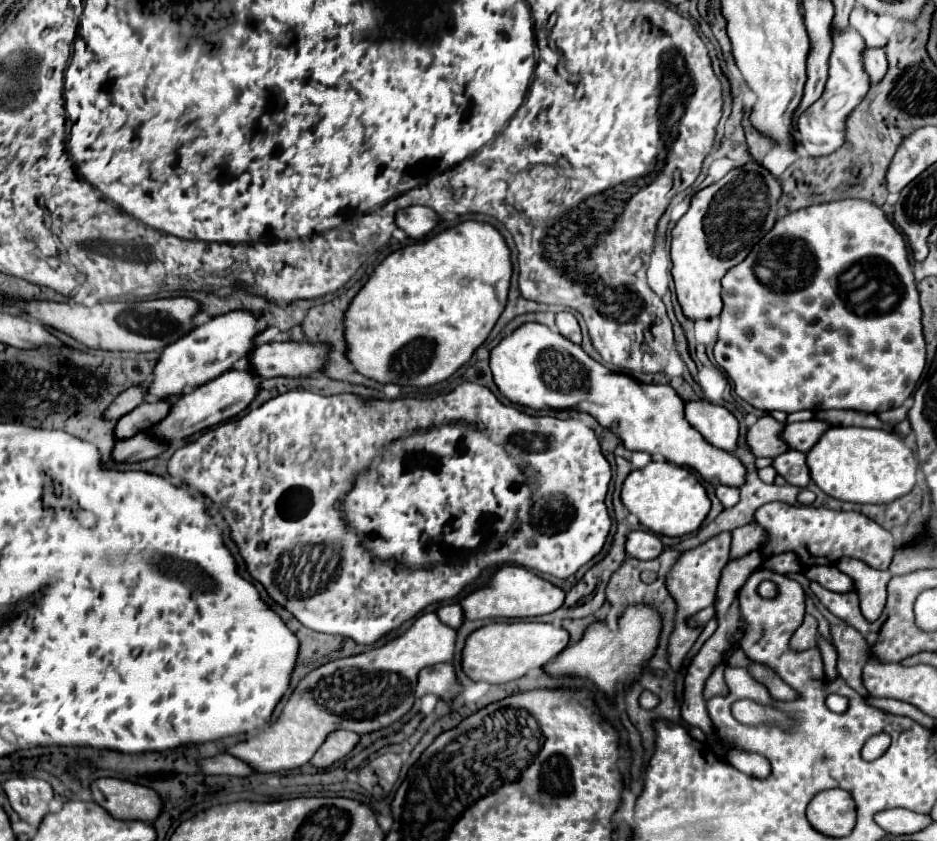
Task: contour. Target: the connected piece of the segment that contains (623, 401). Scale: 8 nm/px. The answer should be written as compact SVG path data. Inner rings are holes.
M525 323L491 351L491 371L499 391L517 405L531 409L575 409L589 413L599 425L619 435L625 449L663 455L665 461L695 469L711 485L743 485L745 467L723 449L713 447L691 429L685 419L685 403L669 385L645 385L623 373L609 373L579 345L571 345L559 333L541 323Z

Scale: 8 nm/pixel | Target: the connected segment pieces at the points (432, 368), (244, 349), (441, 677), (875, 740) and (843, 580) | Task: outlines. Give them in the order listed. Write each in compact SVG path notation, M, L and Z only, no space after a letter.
M465 221L427 241L389 253L345 311L343 335L349 363L357 373L383 385L431 387L449 379L489 337L507 303L511 273L509 247L503 237L495 227L477 221Z
M231 311L227 315L209 319L205 325L199 325L193 331L189 331L187 335L169 343L163 349L159 363L153 369L153 377L147 385L145 399L147 401L179 399L185 391L205 385L205 383L213 381L215 377L219 377L221 373L225 373L227 369L233 369L253 349L251 341L257 335L255 321L257 321L257 317L249 311Z
M437 663L433 667L425 667L425 669L419 671L415 695L421 697L423 693L433 693L439 699L447 699L449 685L455 685L453 665L449 665L449 663Z
M885 733L873 735L873 737L869 737L869 739L867 739L867 743L863 745L861 757L863 757L865 761L875 761L875 759L879 759L879 757L887 751L889 743L891 743L889 735L885 735Z
M813 565L813 567L807 567L803 573L809 581L817 581L819 585L823 585L825 589L829 589L833 593L855 591L853 579L845 573L841 573L835 565Z

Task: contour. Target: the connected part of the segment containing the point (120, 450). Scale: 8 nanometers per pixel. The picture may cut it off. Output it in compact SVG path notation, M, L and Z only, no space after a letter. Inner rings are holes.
M139 433L127 441L117 441L111 451L111 457L115 463L139 463L143 459L157 457L165 449L167 443L159 443L147 433Z

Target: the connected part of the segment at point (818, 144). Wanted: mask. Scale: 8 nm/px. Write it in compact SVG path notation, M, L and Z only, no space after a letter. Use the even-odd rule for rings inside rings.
M845 29L833 37L833 51L829 59L829 79L827 79L825 91L797 121L799 139L807 155L811 157L831 155L843 145L843 121L847 119L851 107L855 107L855 103L859 103L865 97L871 83L861 61L863 49L865 49L863 37L859 37L857 31L853 29Z

